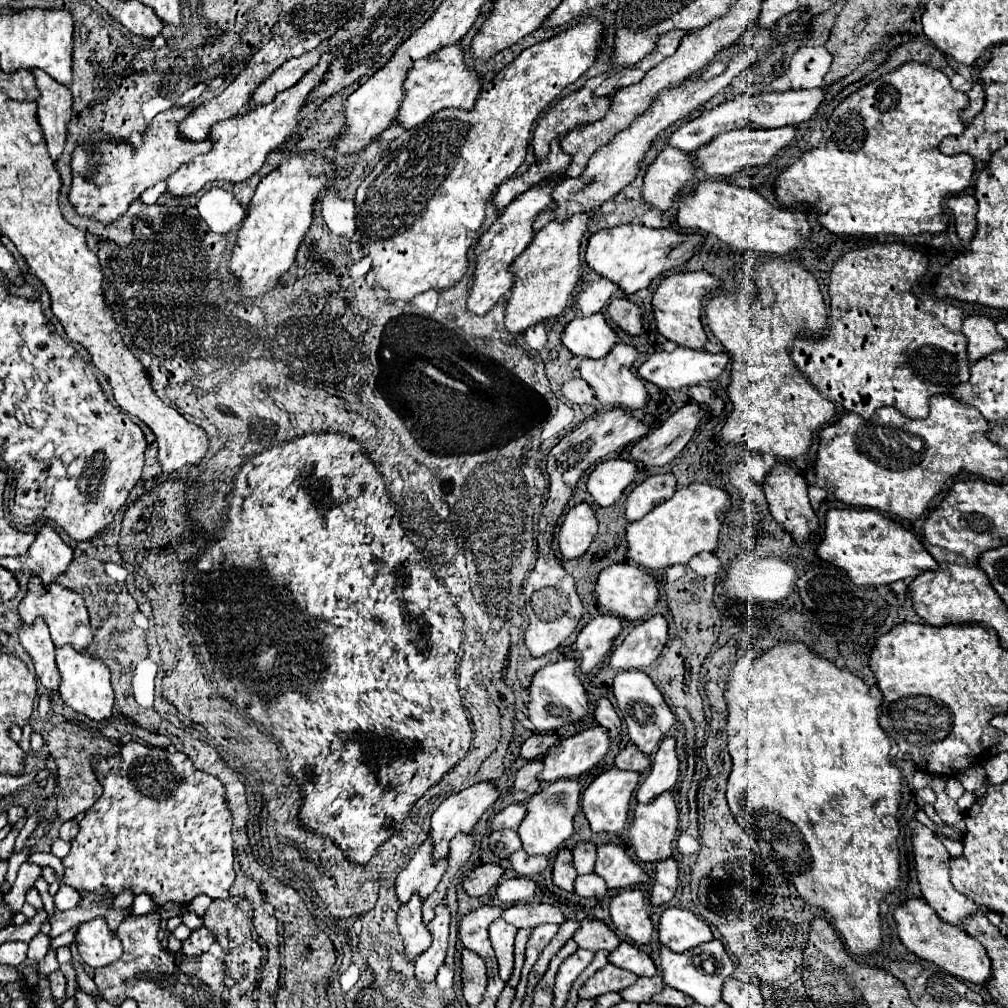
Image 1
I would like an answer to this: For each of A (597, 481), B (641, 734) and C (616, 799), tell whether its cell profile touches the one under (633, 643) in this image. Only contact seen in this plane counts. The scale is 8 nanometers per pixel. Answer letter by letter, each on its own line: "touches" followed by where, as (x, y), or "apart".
A: apart
B: touches (630, 669)
C: apart

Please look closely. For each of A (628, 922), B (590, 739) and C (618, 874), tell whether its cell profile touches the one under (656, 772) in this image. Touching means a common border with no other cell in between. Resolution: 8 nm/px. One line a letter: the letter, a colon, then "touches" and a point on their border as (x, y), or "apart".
A: apart
B: apart
C: apart

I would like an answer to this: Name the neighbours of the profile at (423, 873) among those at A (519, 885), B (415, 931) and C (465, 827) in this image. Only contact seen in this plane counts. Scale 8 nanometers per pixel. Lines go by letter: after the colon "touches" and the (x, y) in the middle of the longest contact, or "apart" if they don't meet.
A: apart
B: touches (411, 897)
C: touches (431, 852)

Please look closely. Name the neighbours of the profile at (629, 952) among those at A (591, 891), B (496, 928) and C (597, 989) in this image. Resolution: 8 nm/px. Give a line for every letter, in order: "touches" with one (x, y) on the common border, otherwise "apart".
A: apart
B: apart
C: touches (623, 969)

